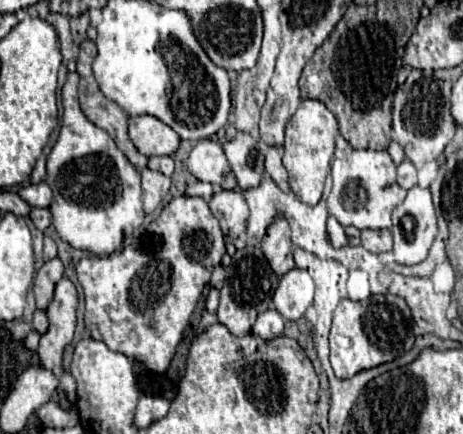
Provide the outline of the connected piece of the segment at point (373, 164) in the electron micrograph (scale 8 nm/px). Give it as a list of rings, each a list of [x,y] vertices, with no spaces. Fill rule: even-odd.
[[[352,150],[348,158],[334,158],[332,182],[328,212],[336,216],[342,226],[356,226],[358,230],[390,228],[392,210],[406,196],[406,190],[396,182],[396,164],[386,150]]]

